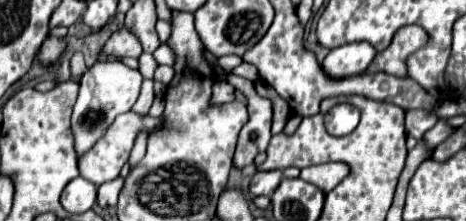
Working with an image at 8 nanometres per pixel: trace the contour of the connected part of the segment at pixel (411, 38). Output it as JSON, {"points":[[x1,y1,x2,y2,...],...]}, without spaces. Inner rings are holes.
{"points":[[418,25,402,27,392,43,384,49,384,53,376,53,374,61,368,65,366,73,390,73,396,77,408,77,406,59,414,51,418,51,424,43,428,43,428,33]]}

